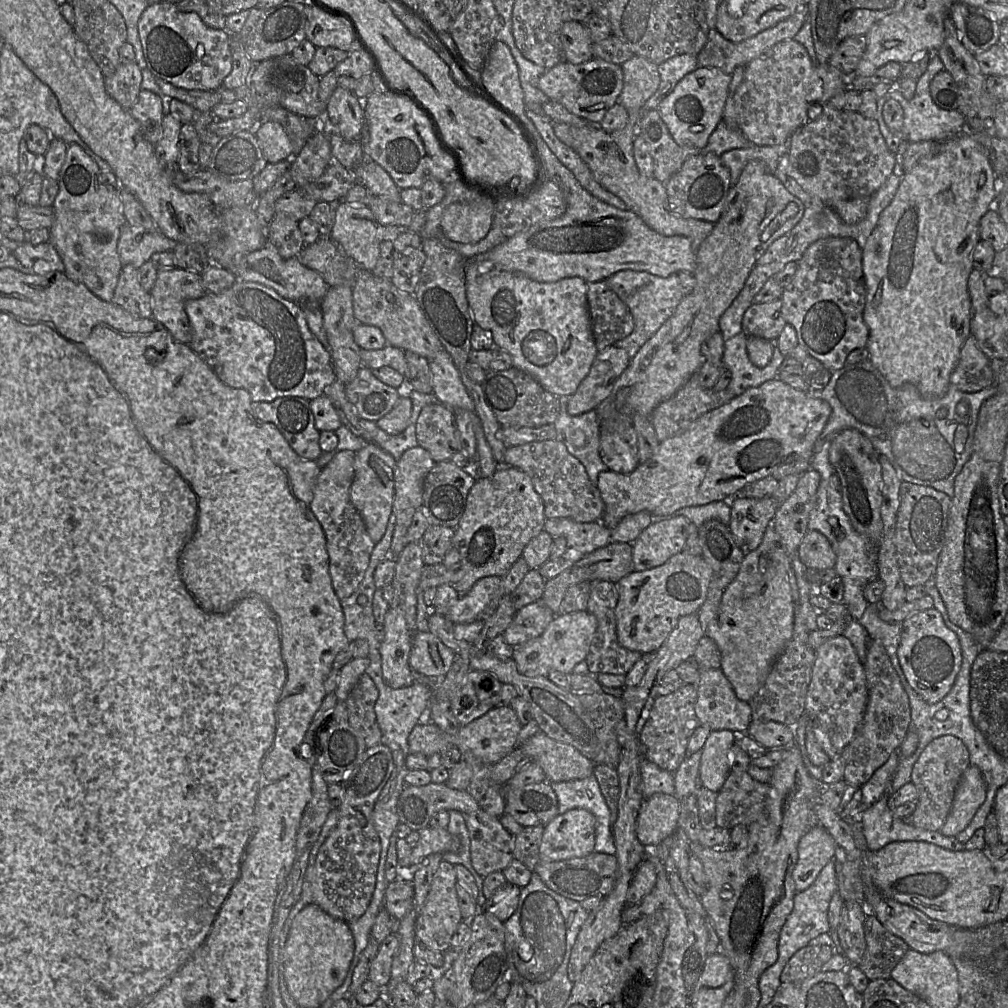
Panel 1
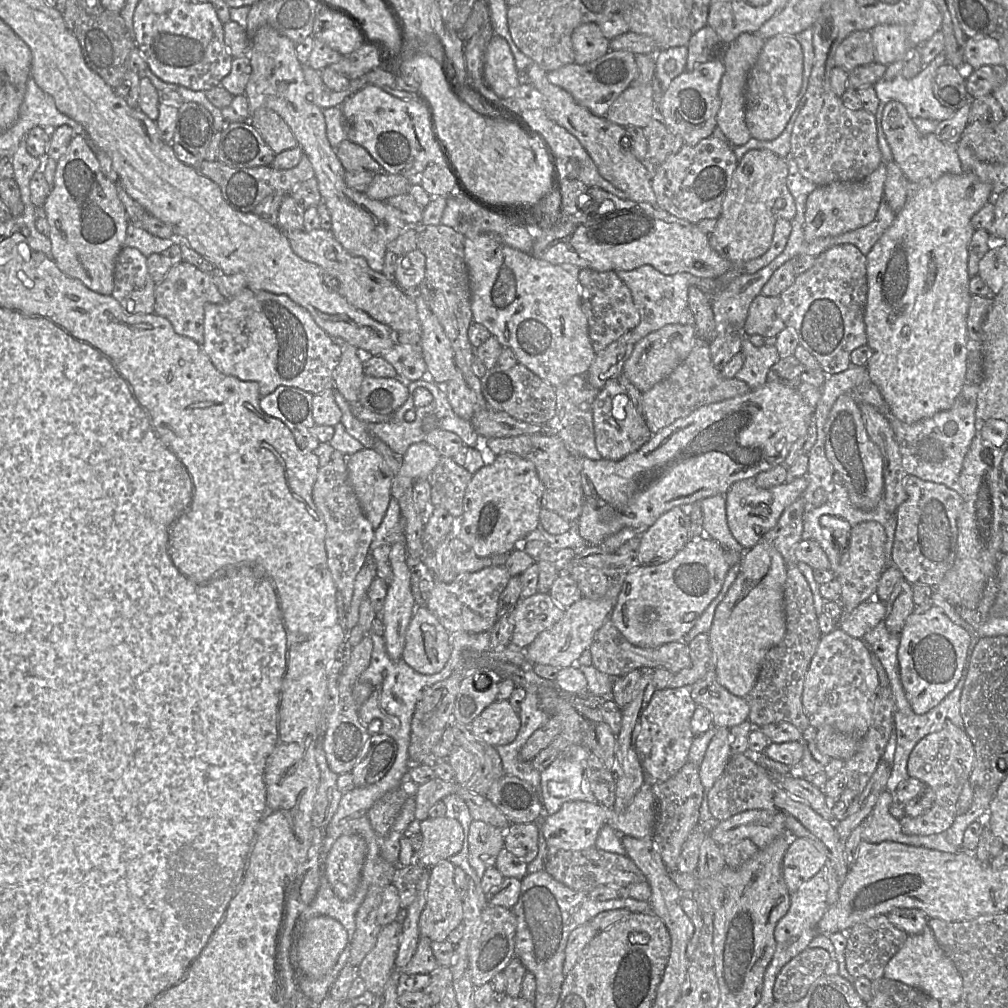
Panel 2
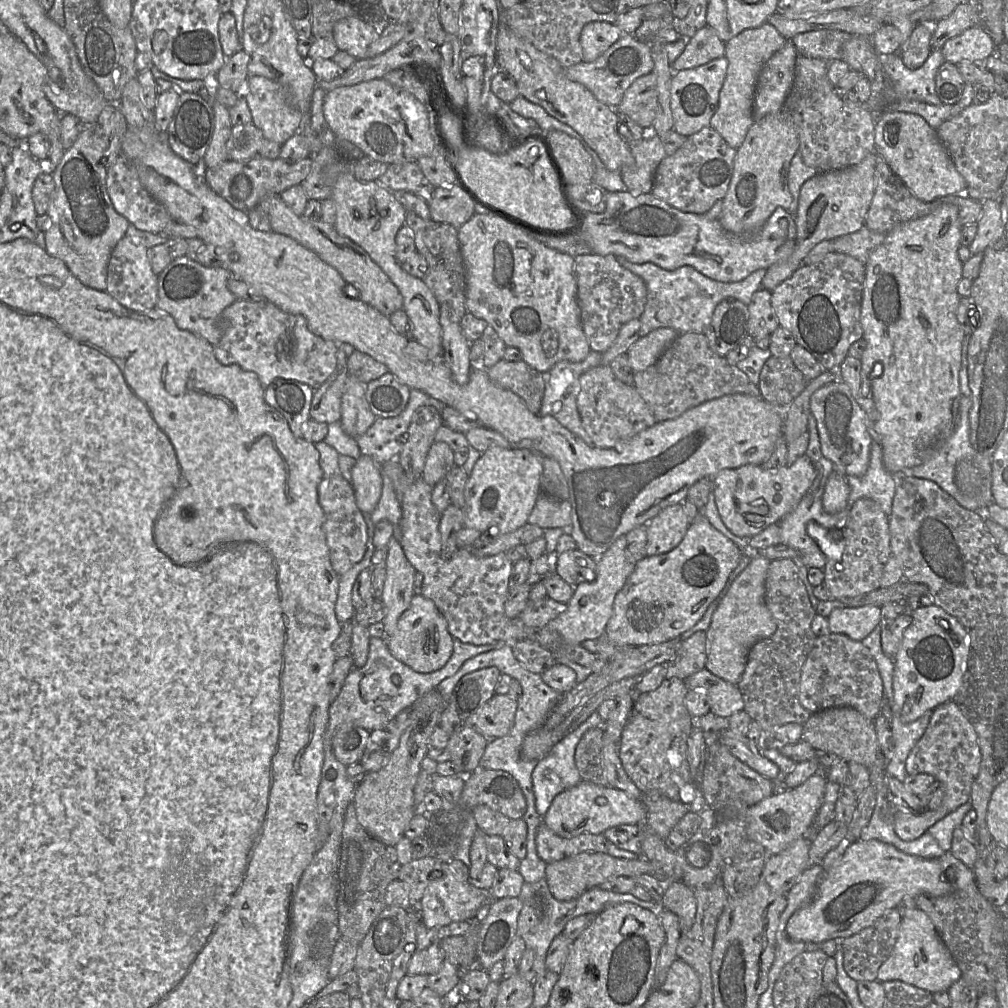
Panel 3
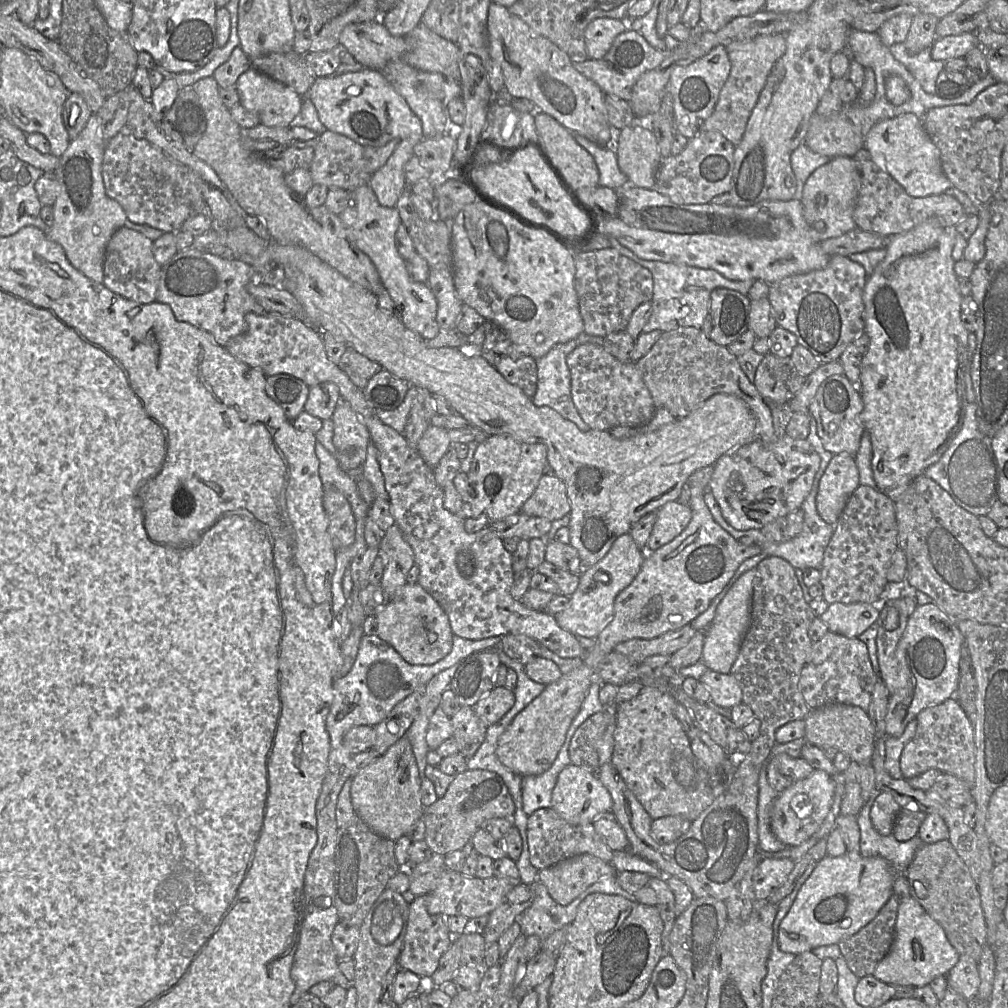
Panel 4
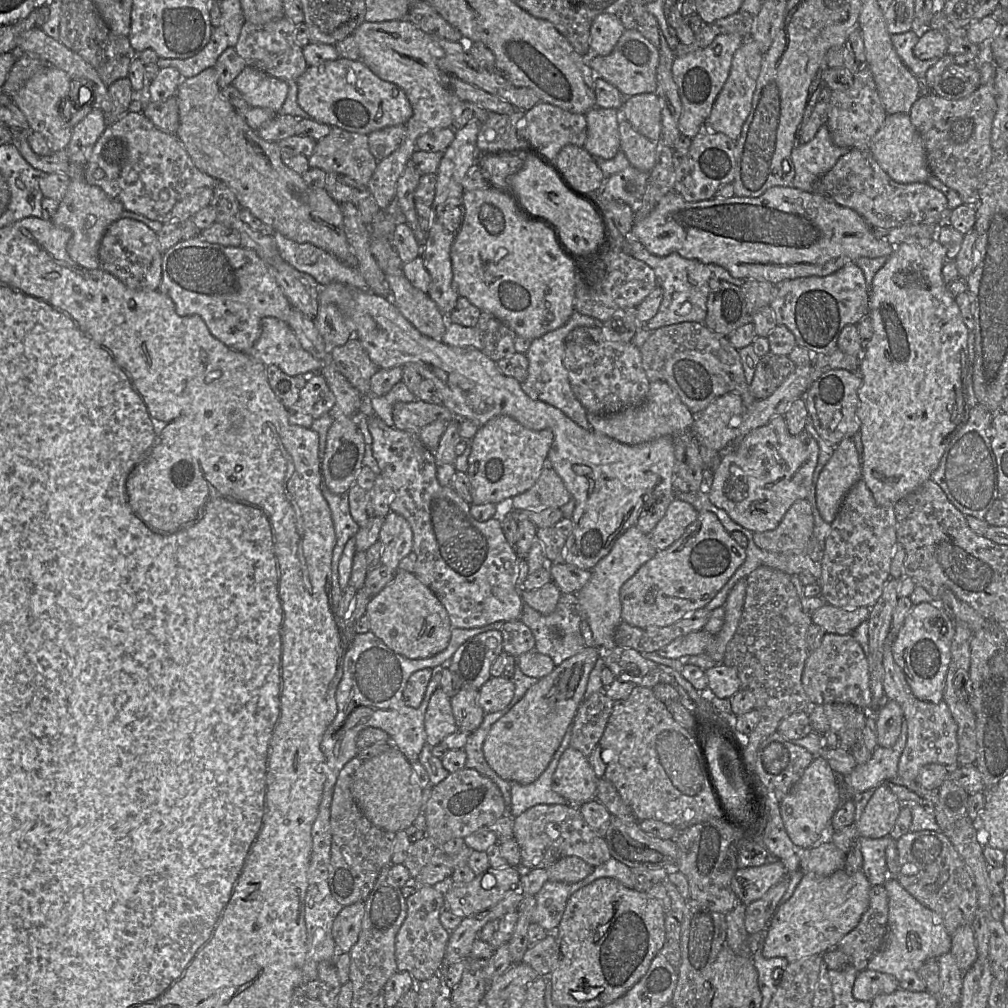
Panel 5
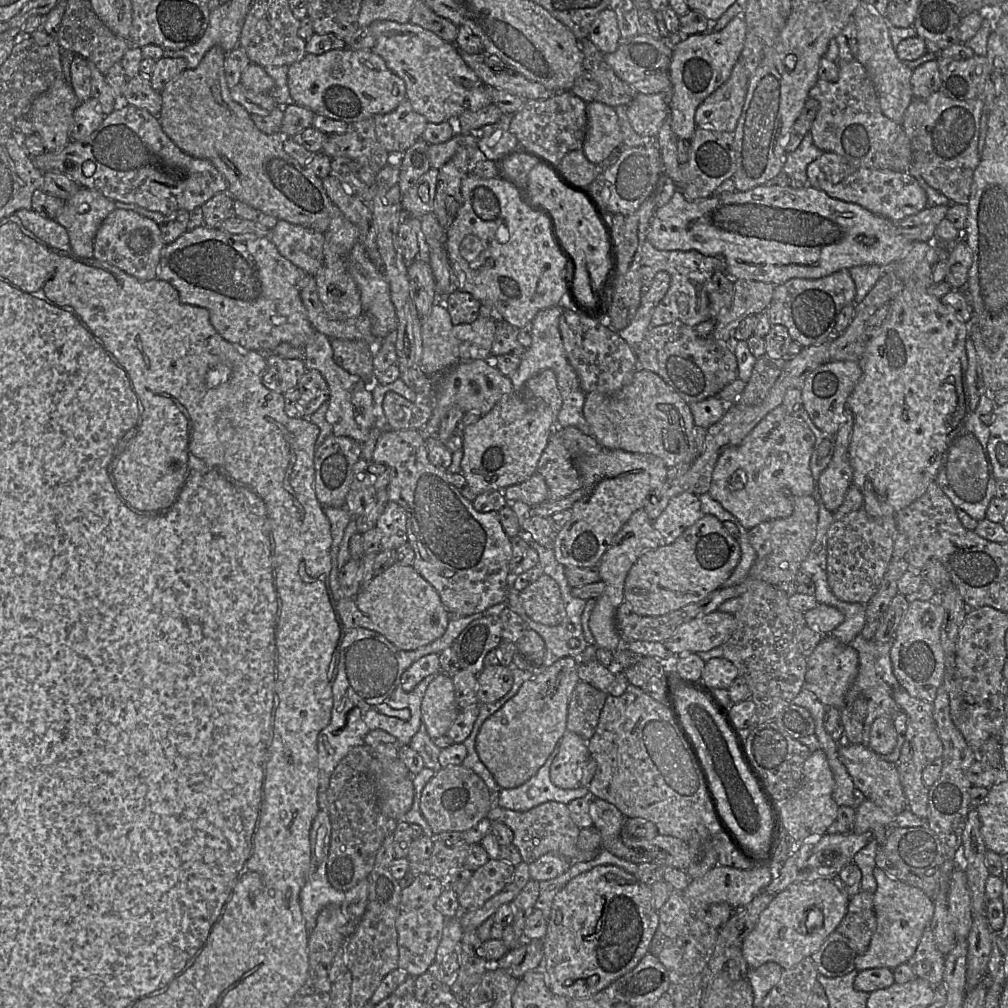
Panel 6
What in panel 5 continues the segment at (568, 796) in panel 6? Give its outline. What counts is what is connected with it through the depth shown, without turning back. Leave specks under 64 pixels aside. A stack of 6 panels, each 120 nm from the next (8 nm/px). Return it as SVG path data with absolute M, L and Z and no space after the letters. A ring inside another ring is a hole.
M572 723L568 727L548 767L536 781L527 785L509 782L511 785L511 807L509 814L513 818L537 804L569 804L565 798L552 789L552 778L561 755L570 746L571 734Z

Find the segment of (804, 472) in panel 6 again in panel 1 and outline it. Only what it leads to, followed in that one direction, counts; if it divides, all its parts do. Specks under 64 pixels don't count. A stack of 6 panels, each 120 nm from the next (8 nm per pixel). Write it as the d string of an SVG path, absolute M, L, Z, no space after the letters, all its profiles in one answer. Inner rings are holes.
M735 496L731 503L729 527L737 545L745 554L761 544L778 508L779 504L773 497L757 499Z

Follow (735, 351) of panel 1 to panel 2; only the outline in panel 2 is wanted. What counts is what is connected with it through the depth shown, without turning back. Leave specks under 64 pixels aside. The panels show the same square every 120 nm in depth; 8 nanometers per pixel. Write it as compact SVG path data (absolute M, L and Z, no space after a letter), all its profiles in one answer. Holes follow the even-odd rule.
M746 336L742 341L740 353L744 357L744 363L735 378L744 381L751 390L765 385L770 368L780 360L776 347L756 347L749 336Z

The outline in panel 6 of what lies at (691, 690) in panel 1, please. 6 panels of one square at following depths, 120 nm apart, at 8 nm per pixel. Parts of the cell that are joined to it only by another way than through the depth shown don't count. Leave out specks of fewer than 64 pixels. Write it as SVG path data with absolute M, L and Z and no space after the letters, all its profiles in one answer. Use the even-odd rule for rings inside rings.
M629 685L619 697L608 695L594 735L588 740L590 759L597 764L588 785L592 797L612 803L626 818L643 818L654 823L658 834L687 842L693 835L711 835L724 829L708 781L698 761L681 718L674 708Z

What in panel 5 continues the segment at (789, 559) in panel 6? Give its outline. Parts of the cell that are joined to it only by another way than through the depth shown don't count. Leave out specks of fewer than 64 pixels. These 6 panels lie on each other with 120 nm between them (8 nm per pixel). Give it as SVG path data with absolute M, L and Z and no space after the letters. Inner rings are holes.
M808 499L794 502L779 525L773 529L753 533L755 544L773 553L800 553L810 540L814 517Z

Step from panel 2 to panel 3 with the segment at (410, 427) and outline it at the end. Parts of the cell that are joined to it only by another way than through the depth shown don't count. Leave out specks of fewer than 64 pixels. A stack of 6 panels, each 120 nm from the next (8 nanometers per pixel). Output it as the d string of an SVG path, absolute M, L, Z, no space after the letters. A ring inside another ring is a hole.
M411 389L404 410L394 417L377 417L371 427L355 438L362 454L371 456L378 464L399 460L404 443L400 437L406 434L414 411L422 405L434 406L441 414L445 404L422 390Z

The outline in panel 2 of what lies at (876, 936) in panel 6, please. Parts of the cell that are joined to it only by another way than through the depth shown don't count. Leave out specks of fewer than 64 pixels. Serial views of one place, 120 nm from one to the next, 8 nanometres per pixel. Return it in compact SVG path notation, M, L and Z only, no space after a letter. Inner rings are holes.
M929 924L920 934L908 935L898 952L887 963L884 976L919 989L938 1001L947 999L954 1004L961 1000L962 977L954 962L936 940Z

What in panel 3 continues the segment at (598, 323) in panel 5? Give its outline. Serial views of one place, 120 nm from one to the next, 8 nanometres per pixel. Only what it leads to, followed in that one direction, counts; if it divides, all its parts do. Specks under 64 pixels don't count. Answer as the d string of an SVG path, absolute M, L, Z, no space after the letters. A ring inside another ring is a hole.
M591 349L583 361L570 362L563 360L556 363L549 371L542 372L545 380L545 393L539 414L555 417L563 426L582 438L590 446L595 445L582 424L581 415L577 407L577 396L580 392L581 375L600 364L602 364L602 353Z

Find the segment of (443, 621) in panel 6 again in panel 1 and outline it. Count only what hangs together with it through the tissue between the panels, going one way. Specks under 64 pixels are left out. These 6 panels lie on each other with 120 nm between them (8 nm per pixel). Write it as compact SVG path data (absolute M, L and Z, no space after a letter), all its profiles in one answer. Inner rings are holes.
M430 631L412 635L409 655L411 669L425 676L443 678L451 668L455 653Z

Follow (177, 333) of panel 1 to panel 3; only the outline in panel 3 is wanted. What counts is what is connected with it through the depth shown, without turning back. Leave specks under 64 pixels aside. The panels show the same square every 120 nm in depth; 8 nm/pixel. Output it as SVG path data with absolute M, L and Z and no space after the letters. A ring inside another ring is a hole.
M186 255L172 259L158 275L156 308L170 314L180 329L194 333L214 346L222 336L221 314L237 300L228 289L231 277L232 274L223 267L205 267Z

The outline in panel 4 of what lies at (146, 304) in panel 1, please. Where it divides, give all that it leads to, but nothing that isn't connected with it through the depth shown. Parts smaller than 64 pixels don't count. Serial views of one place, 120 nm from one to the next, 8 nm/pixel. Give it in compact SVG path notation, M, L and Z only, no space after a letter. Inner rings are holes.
M123 226L111 236L104 256L103 285L128 300L148 304L156 301L161 265L154 259L153 241Z

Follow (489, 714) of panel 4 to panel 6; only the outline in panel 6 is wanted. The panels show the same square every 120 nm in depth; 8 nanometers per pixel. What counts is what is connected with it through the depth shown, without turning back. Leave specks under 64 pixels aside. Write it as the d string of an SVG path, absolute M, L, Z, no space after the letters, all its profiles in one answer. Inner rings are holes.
M501 664L484 667L477 675L477 699L480 704L495 703L503 698L513 685L511 667Z

